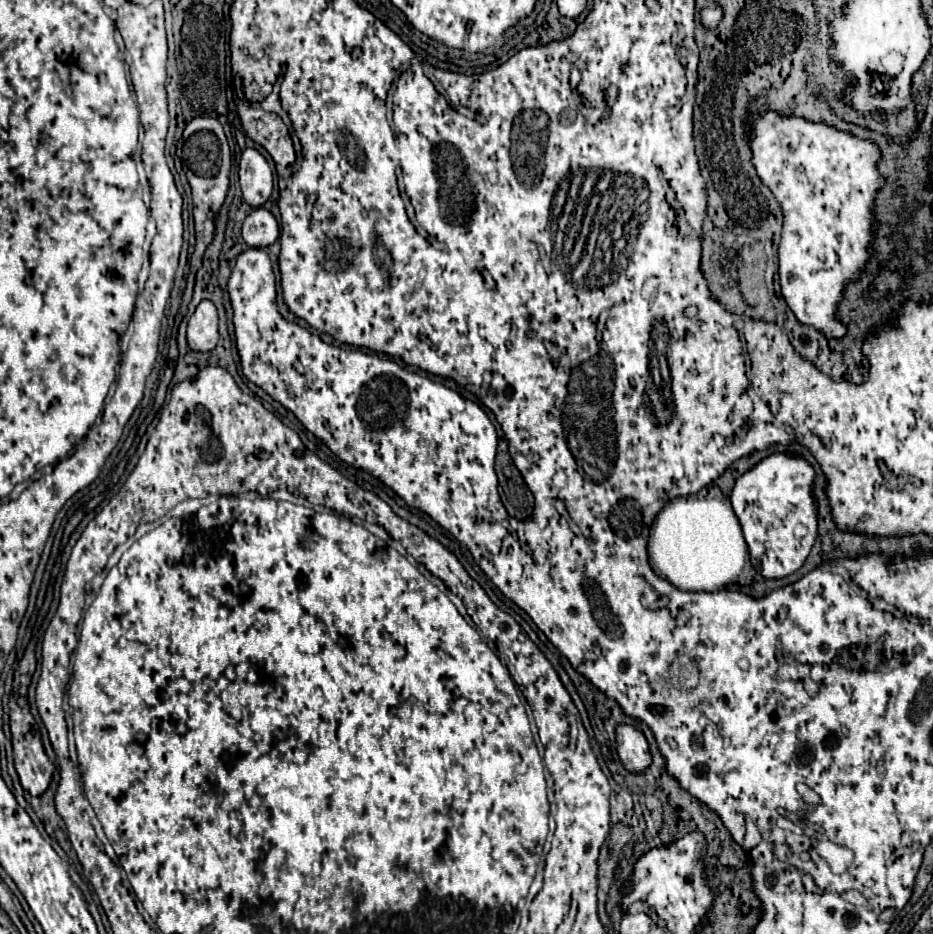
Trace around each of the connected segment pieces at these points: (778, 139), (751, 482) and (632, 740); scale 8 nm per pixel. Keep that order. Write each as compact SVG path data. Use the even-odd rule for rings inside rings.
M776 112L762 114L752 128L752 136L752 162L760 180L780 202L784 214L782 240L778 246L782 294L800 322L812 324L824 332L826 338L842 338L846 326L836 320L836 306L842 300L844 284L852 276L858 276L858 270L870 260L868 246L874 224L871 217L872 194L882 186L877 170L881 151L871 140L861 140L851 133L838 132L824 124L814 124L796 116L780 116Z
M772 454L736 480L732 506L742 524L750 560L760 568L758 572L766 572L766 578L784 578L796 572L810 554L818 532L816 504L810 494L812 478L814 470L806 460Z
M616 726L616 750L620 762L630 772L644 772L648 768L648 740L634 726Z

